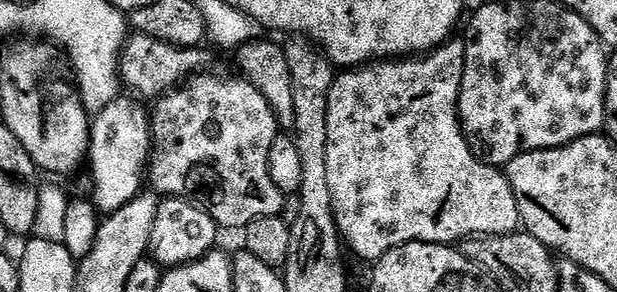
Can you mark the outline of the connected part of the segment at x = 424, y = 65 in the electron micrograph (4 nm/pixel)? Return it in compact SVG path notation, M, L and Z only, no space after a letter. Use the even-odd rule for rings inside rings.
M447 41L441 47L423 54L421 57L406 57L401 61L375 61L357 69L346 69L335 78L328 93L328 193L332 193L334 220L339 236L345 246L350 247L362 259L377 261L393 247L405 243L444 243L457 244L475 237L487 235L513 235L519 230L518 206L512 193L512 185L505 174L497 167L481 163L470 151L468 141L462 132L462 123L458 120L458 89L464 77L466 60L465 42Z

